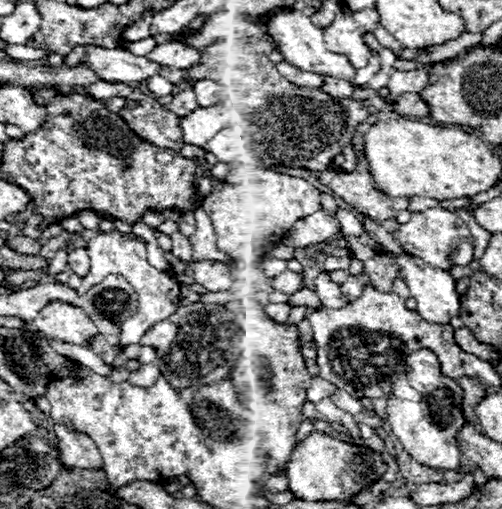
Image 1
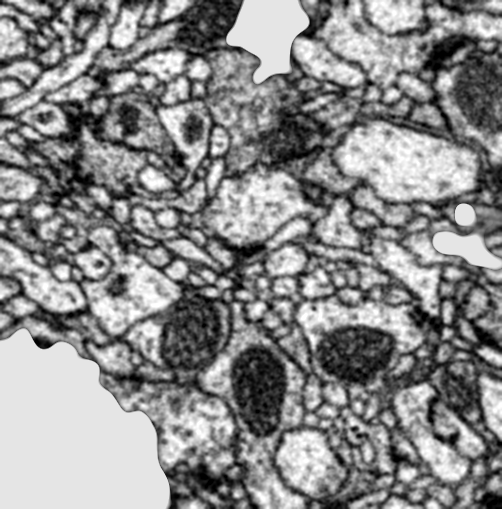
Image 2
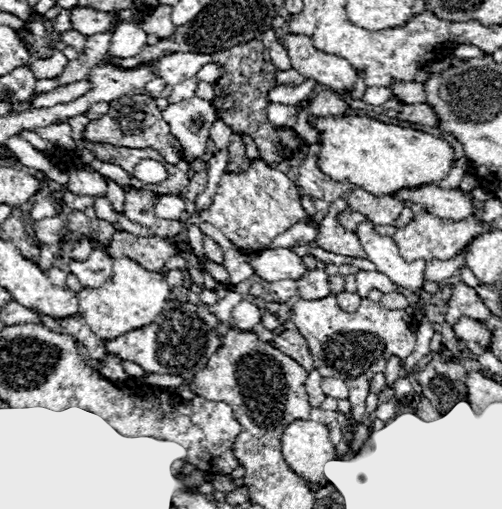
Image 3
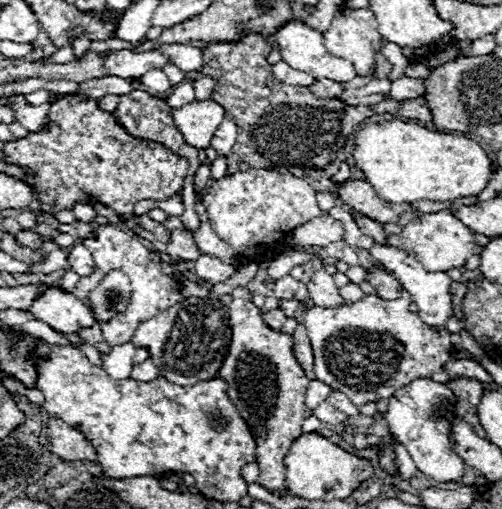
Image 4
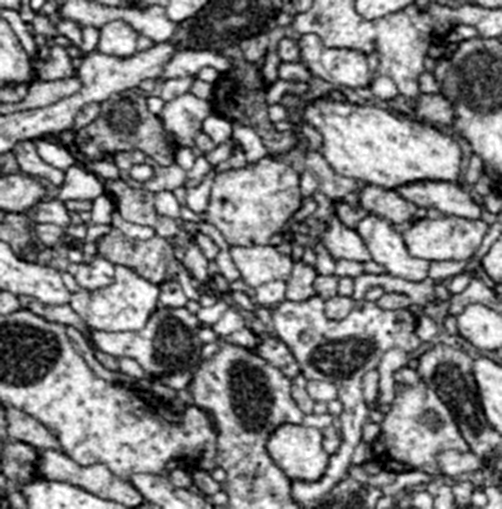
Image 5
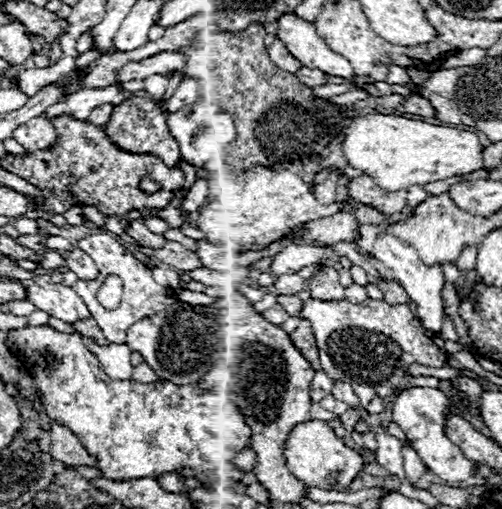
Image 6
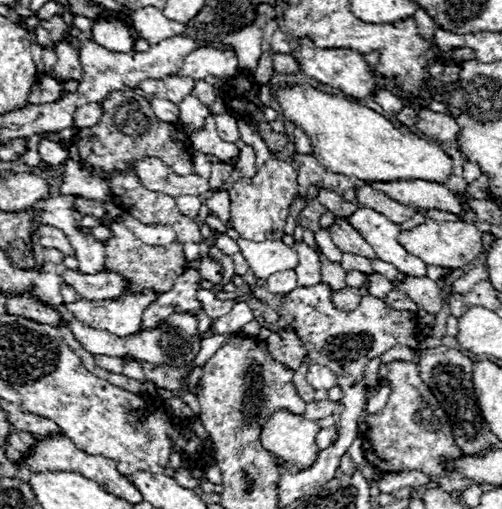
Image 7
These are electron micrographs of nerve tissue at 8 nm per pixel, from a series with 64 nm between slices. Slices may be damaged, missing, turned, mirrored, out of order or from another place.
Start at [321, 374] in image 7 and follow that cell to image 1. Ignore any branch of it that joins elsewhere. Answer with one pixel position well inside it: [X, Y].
[347, 403]

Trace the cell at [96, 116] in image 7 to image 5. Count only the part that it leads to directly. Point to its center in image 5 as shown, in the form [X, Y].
[88, 115]

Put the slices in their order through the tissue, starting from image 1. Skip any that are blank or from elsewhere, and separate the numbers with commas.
1, 4, 6, 2, 3, 5, 7

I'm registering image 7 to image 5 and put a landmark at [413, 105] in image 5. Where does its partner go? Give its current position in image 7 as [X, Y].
[413, 116]

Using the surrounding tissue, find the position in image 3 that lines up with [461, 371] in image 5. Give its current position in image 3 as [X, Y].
[451, 380]

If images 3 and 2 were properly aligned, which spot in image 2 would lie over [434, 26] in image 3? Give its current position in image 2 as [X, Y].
[440, 21]

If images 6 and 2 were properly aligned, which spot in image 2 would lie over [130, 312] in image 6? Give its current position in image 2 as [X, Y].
[139, 308]

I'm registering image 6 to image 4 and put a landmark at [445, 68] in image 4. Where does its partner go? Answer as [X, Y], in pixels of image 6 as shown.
[443, 73]

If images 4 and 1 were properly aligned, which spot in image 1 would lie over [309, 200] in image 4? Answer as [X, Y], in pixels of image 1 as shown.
[309, 196]

